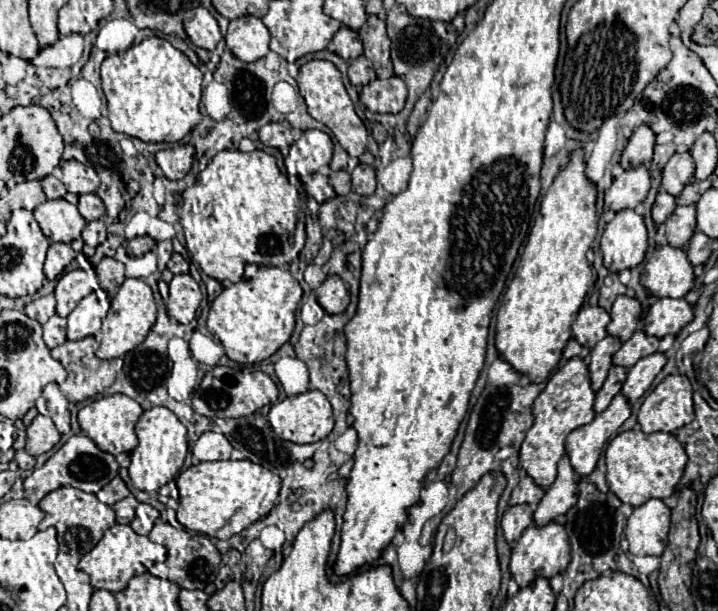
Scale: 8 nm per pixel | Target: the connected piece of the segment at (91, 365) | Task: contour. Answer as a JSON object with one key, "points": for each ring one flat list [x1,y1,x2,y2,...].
{"points":[[90,336,90,338,82,338,82,340,76,340,76,342,70,342,66,340,64,344,52,348,52,358,60,360,62,366,66,368,68,372,68,378,66,382,60,386,60,390,66,394,66,398,70,402,82,402,86,398,92,398,100,392,104,392,106,388,112,386,112,382,116,380,116,374,122,370,122,358,114,358,114,360,100,360,96,357,96,348,98,348,98,342]]}

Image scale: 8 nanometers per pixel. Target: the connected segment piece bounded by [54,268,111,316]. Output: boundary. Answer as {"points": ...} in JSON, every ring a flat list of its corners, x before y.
{"points":[[80,268,64,272,54,292,56,292,56,314,60,316,68,316,76,308,76,304,92,292,98,296,102,304,108,304,108,310,110,309,111,300,100,288,96,275,91,275]]}

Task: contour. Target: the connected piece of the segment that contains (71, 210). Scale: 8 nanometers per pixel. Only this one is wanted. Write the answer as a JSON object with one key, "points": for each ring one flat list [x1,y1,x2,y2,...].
{"points":[[64,198,42,202,34,210,34,218,48,240,64,244,80,240,80,232,86,226,86,220,78,212,78,208]]}

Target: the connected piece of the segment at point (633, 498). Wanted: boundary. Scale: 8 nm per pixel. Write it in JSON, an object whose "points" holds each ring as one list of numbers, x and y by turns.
{"points":[[638,428,620,432,606,448,606,482,610,490,626,504,634,508,644,504,650,498,668,498,674,494,676,484,682,478,686,466,686,452,684,446,678,442,676,436,668,432,652,432,644,434]]}

